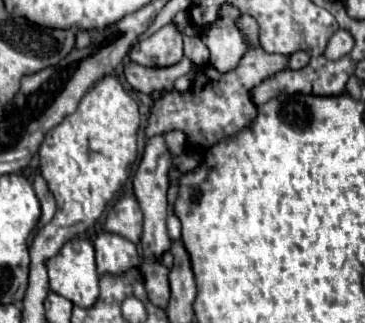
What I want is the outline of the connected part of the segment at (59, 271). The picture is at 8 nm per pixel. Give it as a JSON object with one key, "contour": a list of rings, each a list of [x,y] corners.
{"contour":[[[69,239],[61,251],[47,259],[47,273],[49,273],[49,287],[51,291],[63,295],[73,305],[91,307],[99,295],[99,275],[95,269],[95,251],[93,245],[85,239]]]}

